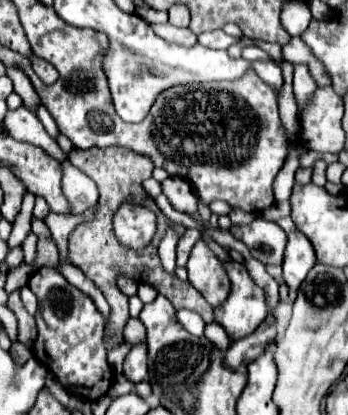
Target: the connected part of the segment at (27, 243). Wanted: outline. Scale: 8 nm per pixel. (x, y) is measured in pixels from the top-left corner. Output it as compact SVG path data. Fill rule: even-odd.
M28 233L28 237L24 239L24 243L22 243L22 249L24 249L24 259L30 263L30 261L34 261L34 257L36 257L36 241L38 241L38 237L34 235L34 233Z

